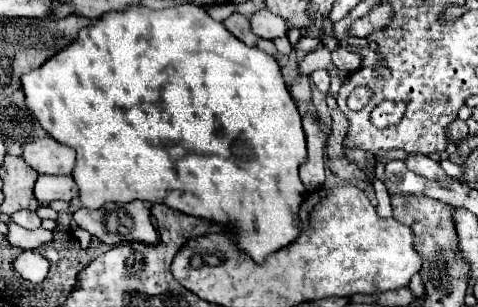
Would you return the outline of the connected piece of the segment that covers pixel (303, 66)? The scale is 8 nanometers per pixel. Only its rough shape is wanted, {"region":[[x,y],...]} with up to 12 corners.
{"region":[[307,57],[299,61],[299,73],[311,75],[335,63],[331,57]]}

